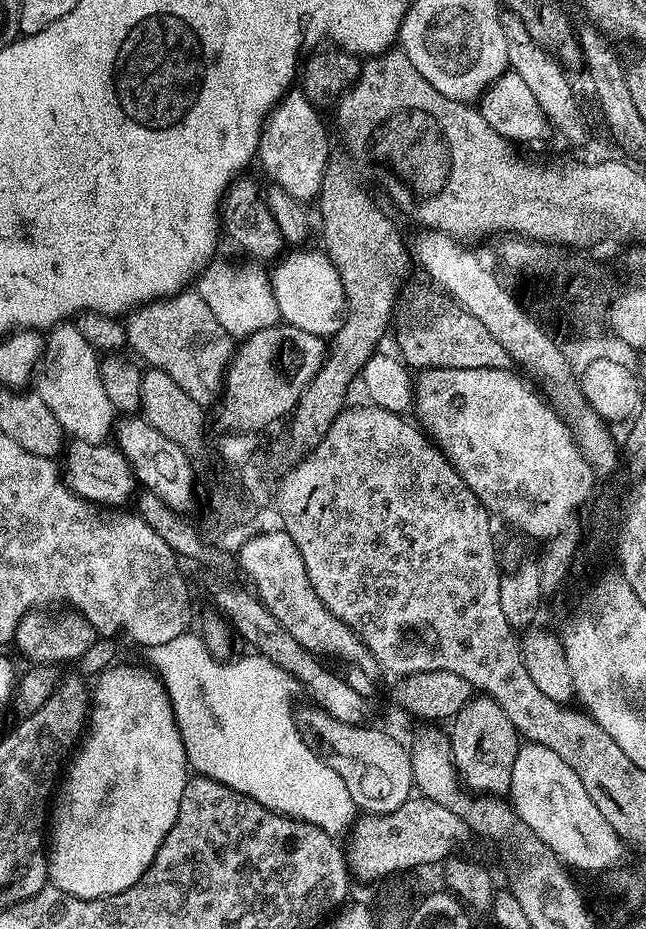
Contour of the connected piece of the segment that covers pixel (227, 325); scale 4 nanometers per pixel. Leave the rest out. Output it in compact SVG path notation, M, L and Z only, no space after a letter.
M209 263L203 269L204 277L202 272L198 291L206 306L210 306L214 318L218 318L221 329L227 335L229 332L232 336L238 336L237 338L245 338L263 328L276 326L281 317L269 281L258 280L250 274L242 276L238 272L227 272L216 263Z

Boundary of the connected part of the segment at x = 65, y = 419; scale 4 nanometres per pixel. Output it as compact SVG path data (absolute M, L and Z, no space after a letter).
M61 322L47 333L42 360L34 376L34 391L46 402L63 431L72 440L105 443L114 432L114 409L102 387L97 349L82 338L75 323Z

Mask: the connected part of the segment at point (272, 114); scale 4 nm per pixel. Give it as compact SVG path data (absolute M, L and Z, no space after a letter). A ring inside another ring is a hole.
M289 90L270 109L266 123L260 130L258 162L260 160L265 170L273 176L274 184L296 201L306 202L317 197L328 169L328 132L316 113L316 107L303 90Z

